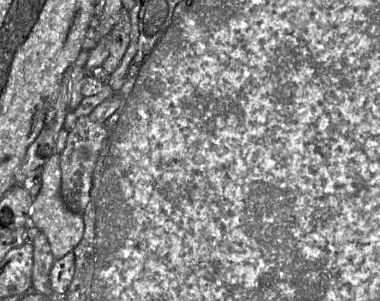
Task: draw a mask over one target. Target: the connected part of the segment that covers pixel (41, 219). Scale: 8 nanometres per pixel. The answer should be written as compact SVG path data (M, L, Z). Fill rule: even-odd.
M56 153L42 167L41 188L39 193L33 198L30 209L30 224L33 224L46 235L56 260L74 251L74 248L81 241L84 231L82 214L74 213L66 206L61 197L60 186L60 153Z

